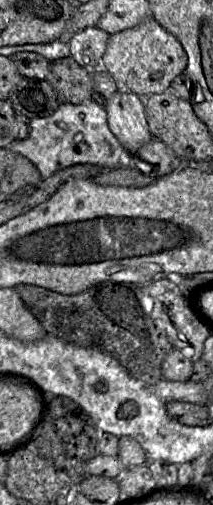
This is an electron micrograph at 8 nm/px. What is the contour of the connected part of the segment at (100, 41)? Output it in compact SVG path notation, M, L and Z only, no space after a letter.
M97 26L86 28L76 33L69 41L70 56L85 68L99 69L109 37L108 33Z

